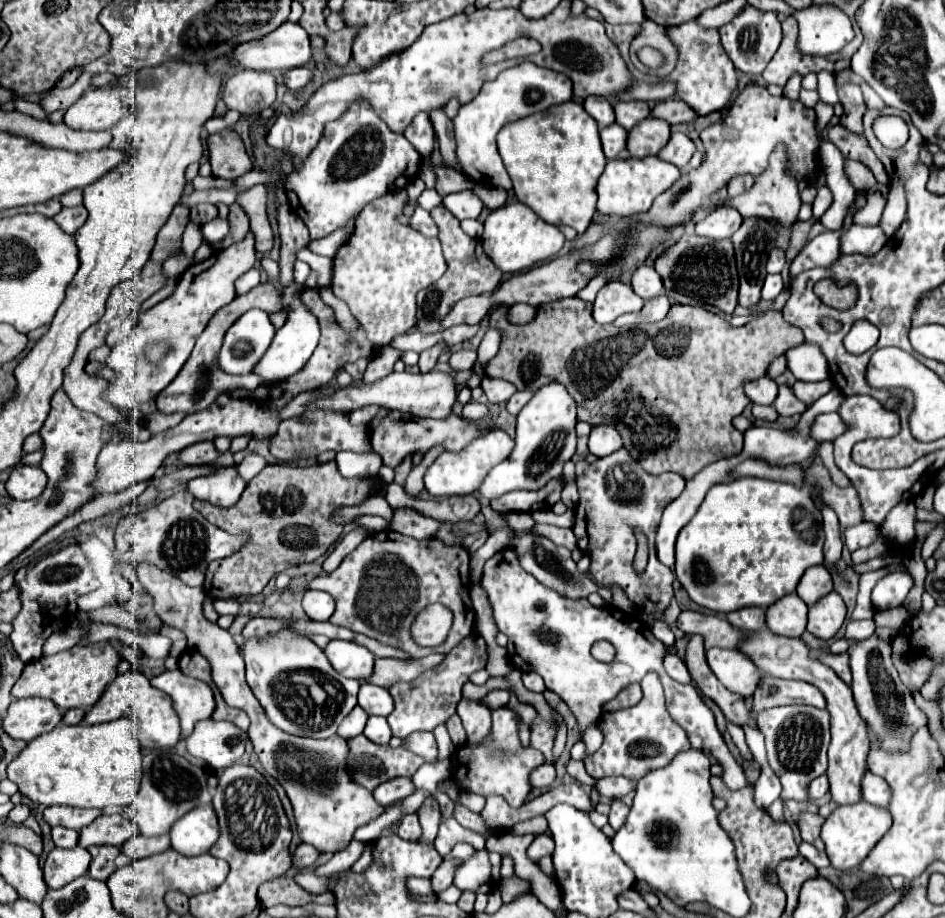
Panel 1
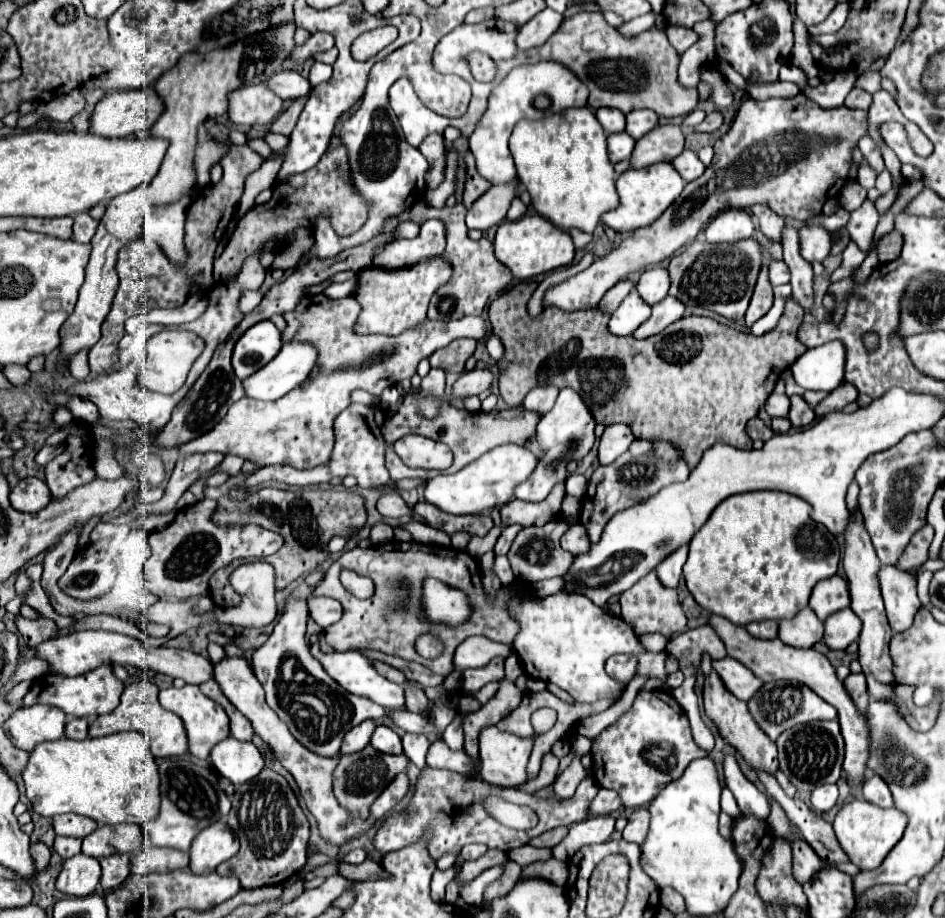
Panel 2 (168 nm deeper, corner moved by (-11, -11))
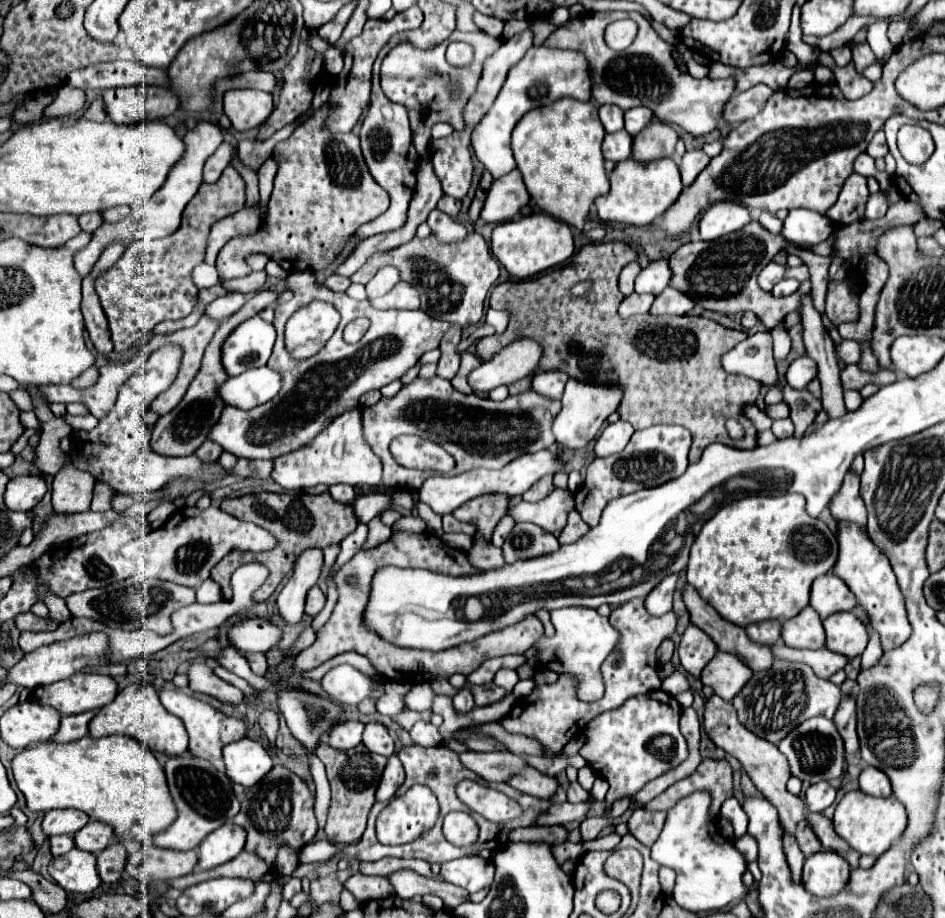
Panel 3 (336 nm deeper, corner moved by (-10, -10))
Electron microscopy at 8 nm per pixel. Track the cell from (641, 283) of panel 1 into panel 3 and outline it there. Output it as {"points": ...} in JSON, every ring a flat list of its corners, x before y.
{"points":[[667,259,651,261,635,279,635,291,637,293,653,293,659,295,671,279,671,269]]}

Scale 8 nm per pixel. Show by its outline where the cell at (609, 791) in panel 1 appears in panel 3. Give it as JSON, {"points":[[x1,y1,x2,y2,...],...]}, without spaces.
{"points":[[589,801,589,803,583,803,583,805,573,805,573,803,553,803,547,813,541,813,537,819,535,819,535,825,565,825,565,823,571,823,575,819,583,819,585,813,593,807,595,801]]}

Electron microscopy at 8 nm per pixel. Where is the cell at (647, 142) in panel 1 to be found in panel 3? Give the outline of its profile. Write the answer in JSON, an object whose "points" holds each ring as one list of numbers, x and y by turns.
{"points":[[653,121,639,133,639,137,633,137,633,159,635,161,655,161,663,157,671,157,675,153,675,143,679,135,675,129,667,123]]}

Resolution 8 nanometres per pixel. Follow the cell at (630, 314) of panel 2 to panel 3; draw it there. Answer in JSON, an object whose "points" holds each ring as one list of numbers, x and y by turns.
{"points":[[631,293,629,297,625,297,621,301,619,315,621,317,631,317,635,313,647,313,649,307,651,307,651,303,653,303,653,299,655,299,655,295,651,295,651,293,643,293,643,295]]}

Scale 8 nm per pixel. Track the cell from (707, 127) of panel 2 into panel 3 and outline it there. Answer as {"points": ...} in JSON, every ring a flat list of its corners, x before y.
{"points":[[755,85,749,91,743,93,735,93,731,97,731,101,725,105,725,115,723,119,731,125,737,125,745,119,755,117,767,103,767,99,773,95,775,91,769,89,767,85]]}

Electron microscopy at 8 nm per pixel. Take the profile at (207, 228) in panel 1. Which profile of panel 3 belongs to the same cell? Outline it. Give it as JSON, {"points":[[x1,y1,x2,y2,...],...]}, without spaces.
{"points":[[199,263,199,265,193,269,191,277,193,277,193,283,195,283,197,289,213,287,213,285,219,283,219,273,217,273,217,269,215,269,213,265,207,265,207,263]]}

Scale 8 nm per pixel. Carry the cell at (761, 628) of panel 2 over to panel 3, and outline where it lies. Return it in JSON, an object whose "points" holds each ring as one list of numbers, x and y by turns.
{"points":[[775,619,751,623,745,627,745,631,751,641,761,643,761,645,775,645,781,639,781,623]]}

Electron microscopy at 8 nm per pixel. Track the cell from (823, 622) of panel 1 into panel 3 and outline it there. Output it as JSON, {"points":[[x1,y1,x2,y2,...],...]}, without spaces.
{"points":[[835,613,823,621,827,633,827,649,841,653,849,659,861,655,869,641,865,623,855,613]]}

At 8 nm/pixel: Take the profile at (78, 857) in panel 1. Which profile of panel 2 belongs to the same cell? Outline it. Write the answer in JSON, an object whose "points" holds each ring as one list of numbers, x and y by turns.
{"points":[[76,854,64,860,62,870,56,878,56,888,66,896,86,896,96,890,98,880,100,880,98,860,86,854]]}

